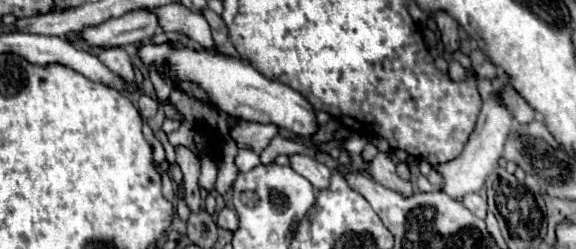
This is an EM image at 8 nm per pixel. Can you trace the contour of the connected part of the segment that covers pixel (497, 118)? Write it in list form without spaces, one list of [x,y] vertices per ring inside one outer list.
[[[492,92],[480,110],[476,126],[464,146],[462,154],[456,156],[456,160],[450,160],[448,164],[438,164],[435,167],[436,172],[442,176],[442,182],[444,182],[442,192],[446,192],[448,196],[452,196],[458,202],[462,202],[462,198],[466,194],[478,192],[484,186],[486,176],[498,166],[502,146],[504,146],[508,132],[510,132],[510,124],[512,124],[512,114],[508,112],[508,108],[502,106],[498,94]]]

